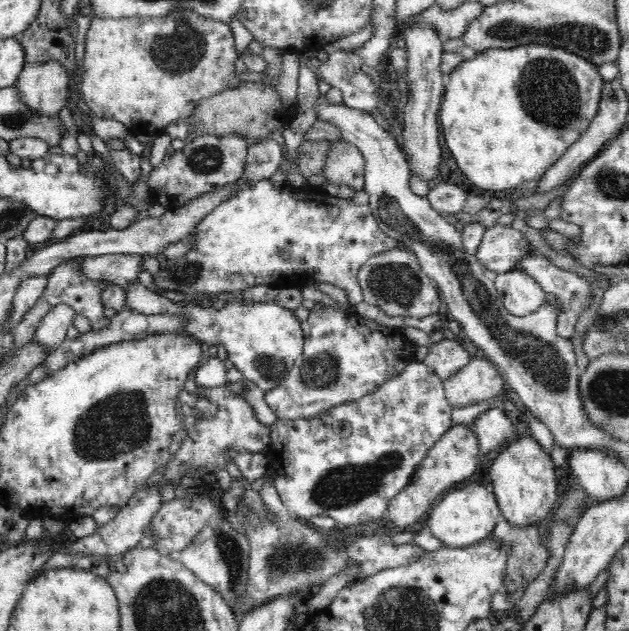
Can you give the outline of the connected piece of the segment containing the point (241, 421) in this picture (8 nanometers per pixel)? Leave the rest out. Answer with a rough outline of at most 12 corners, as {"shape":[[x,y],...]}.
{"shape":[[221,386],[201,389],[217,405],[184,439],[162,481],[181,465],[211,473],[225,449],[259,455],[269,426],[249,402]]}

